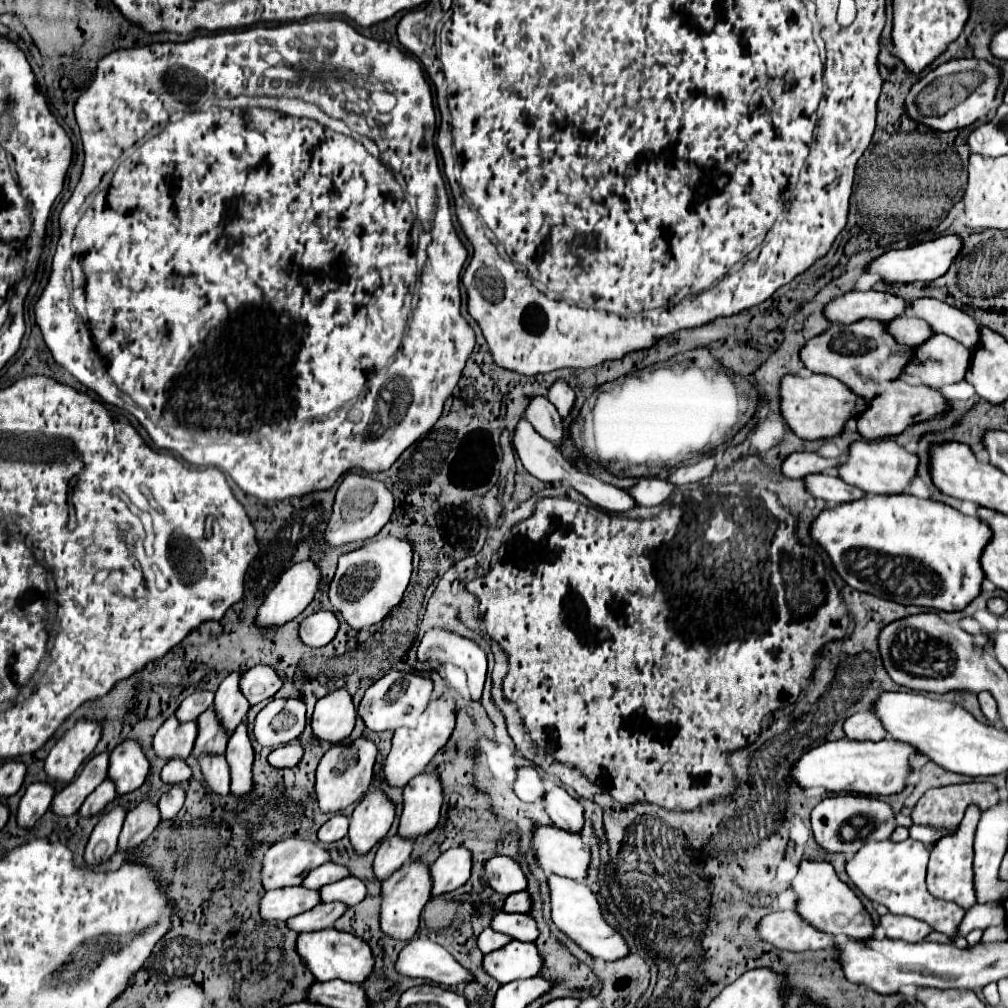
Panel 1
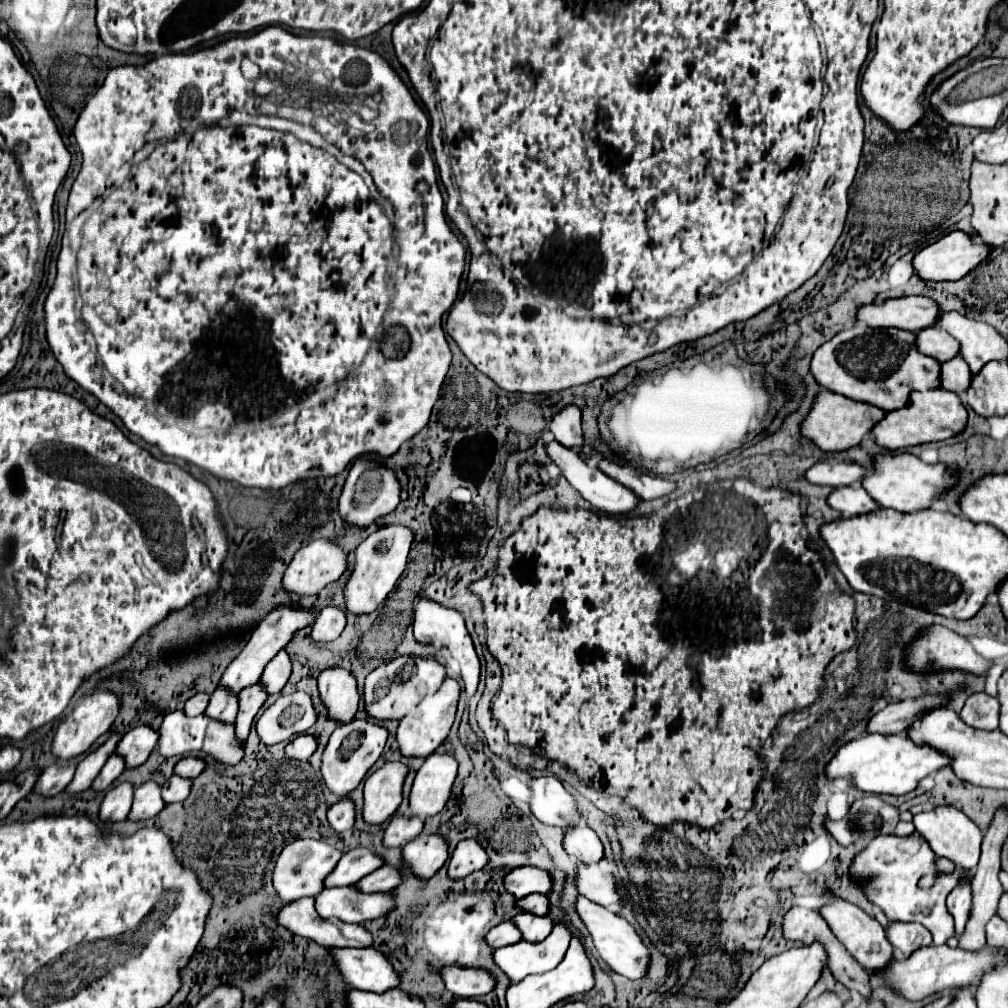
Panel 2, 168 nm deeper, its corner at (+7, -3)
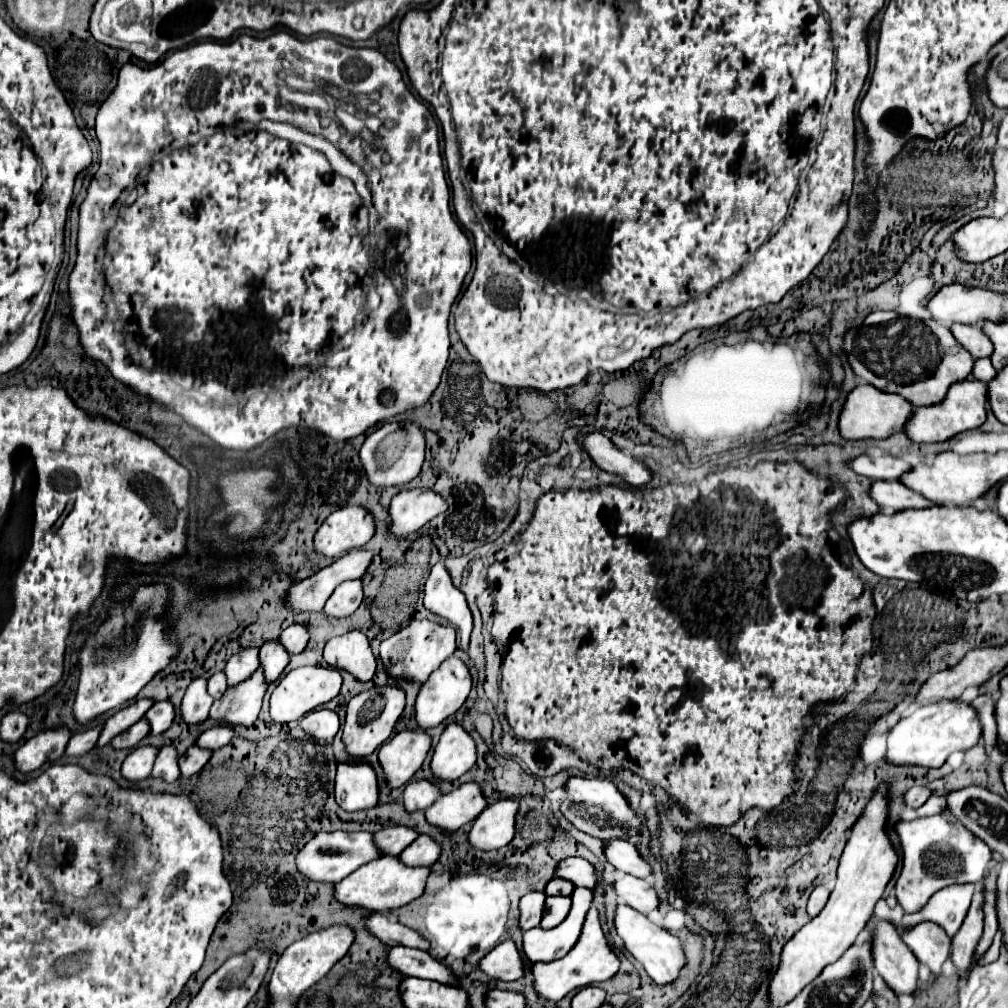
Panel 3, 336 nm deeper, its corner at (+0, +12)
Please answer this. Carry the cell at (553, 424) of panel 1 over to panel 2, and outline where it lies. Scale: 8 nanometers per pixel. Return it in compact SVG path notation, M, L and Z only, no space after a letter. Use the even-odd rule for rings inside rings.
M549 441L549 443L547 443L547 453L549 453L551 461L561 467L565 479L567 479L593 507L597 507L597 509L601 509L601 511L605 511L605 513L611 513L611 515L621 515L621 513L629 513L629 511L641 501L637 495L633 495L629 489L625 489L623 485L619 485L619 483L615 483L613 479L609 479L607 475L603 475L599 469L595 469L595 467L591 469L577 453L565 449L565 447L559 445L557 441Z

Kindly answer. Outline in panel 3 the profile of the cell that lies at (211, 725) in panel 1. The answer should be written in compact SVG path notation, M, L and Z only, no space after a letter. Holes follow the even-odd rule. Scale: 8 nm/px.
M248 648L242 650L240 654L232 656L224 668L228 686L236 686L244 680L248 680L248 676L252 676L258 670L260 662L258 662L258 650L256 648Z

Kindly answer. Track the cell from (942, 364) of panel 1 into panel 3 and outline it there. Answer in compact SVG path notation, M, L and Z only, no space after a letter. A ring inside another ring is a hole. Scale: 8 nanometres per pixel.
M978 358L974 360L974 368L972 368L972 378L980 380L980 382L988 382L992 380L992 374L996 374L996 370L992 368L988 358Z

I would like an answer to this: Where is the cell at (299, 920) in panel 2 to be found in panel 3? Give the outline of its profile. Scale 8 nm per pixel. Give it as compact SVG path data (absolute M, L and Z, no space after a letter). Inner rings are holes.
M368 912L364 922L366 922L366 930L378 940L382 940L386 946L410 946L410 948L420 948L420 950L428 950L430 946L428 940L424 940L420 934L416 934L414 930L398 922L390 922L380 912Z

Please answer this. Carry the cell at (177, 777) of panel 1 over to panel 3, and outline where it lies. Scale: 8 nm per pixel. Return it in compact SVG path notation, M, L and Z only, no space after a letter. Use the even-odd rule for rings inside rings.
M216 726L216 728L210 728L206 732L202 732L196 740L196 746L198 748L208 748L208 750L218 750L220 746L228 744L230 738L232 738L232 728L228 726Z

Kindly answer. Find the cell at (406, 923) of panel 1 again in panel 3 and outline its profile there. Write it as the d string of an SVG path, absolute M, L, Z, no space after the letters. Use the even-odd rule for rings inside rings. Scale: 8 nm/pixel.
M460 784L450 794L440 796L432 808L426 808L426 822L436 826L444 836L474 820L486 808L486 800L478 784Z

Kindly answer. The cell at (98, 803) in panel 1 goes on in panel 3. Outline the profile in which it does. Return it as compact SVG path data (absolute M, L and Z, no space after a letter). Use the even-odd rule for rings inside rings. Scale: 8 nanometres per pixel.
M142 718L138 720L132 728L128 728L126 732L122 732L120 736L116 736L112 740L112 748L114 750L126 750L126 748L132 748L132 746L138 746L138 742L148 734L148 722Z

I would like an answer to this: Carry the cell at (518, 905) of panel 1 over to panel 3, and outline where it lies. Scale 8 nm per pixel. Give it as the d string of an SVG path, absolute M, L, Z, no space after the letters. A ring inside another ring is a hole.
M552 878L546 888L544 888L544 894L546 896L570 896L574 890L572 882L568 880L560 880L560 878Z

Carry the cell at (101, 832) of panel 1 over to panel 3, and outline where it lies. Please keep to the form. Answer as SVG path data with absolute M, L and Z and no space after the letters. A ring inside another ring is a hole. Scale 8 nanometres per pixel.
M142 746L142 748L132 750L126 756L126 760L122 762L122 778L126 778L128 782L140 782L140 780L148 778L152 772L156 754L158 754L158 750L152 746Z

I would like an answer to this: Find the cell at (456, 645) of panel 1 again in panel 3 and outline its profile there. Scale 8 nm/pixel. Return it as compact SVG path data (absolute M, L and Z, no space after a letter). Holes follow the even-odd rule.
M442 562L434 564L430 570L430 576L424 586L424 606L460 632L460 646L464 652L468 652L474 626L472 612L468 608L466 596L452 584L450 574L446 572Z

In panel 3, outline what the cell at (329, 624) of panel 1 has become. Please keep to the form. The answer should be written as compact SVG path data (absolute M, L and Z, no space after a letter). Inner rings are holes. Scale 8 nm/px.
M346 580L328 598L328 602L324 606L324 614L332 616L332 618L346 618L356 612L362 598L364 598L362 582L360 580Z

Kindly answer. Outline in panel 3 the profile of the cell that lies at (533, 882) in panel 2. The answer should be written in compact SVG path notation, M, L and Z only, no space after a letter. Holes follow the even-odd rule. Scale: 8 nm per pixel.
M564 858L556 868L556 876L570 880L574 886L594 888L598 884L594 866L590 862L586 862L584 858Z

